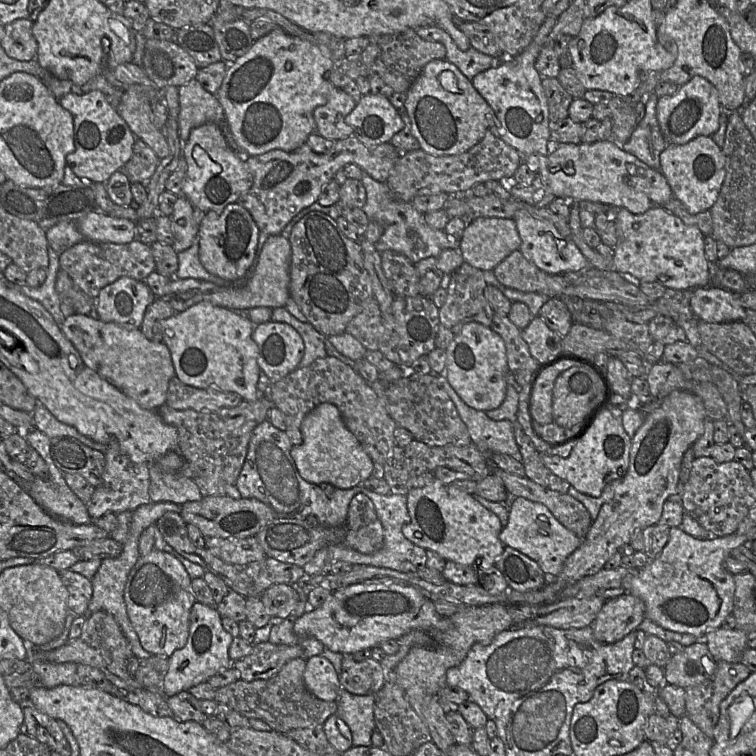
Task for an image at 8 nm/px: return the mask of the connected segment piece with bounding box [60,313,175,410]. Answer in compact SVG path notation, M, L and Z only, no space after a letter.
M74 313L60 325L86 366L133 399L140 407L157 410L165 404L175 369L168 347L145 337L140 329L127 329L90 315Z

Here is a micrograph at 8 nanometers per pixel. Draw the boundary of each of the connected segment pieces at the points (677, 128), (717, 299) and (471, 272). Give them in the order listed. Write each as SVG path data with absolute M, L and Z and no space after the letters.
M694 76L674 95L658 99L657 119L668 144L682 145L697 136L712 136L719 128L721 103L716 88L704 77Z
M699 287L692 290L690 305L699 321L743 321L746 309L742 306L739 295L723 288Z
M464 262L450 277L446 290L447 298L439 308L440 323L452 330L454 334L469 322L478 322L491 327L494 311L484 295L486 286L483 271Z

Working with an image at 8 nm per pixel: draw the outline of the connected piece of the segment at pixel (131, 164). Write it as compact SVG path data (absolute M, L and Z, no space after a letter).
M136 139L131 158L118 171L124 174L131 183L147 183L155 173L160 158L144 141Z

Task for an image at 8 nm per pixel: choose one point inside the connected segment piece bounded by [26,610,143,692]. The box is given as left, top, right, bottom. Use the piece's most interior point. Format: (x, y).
(102, 644)

